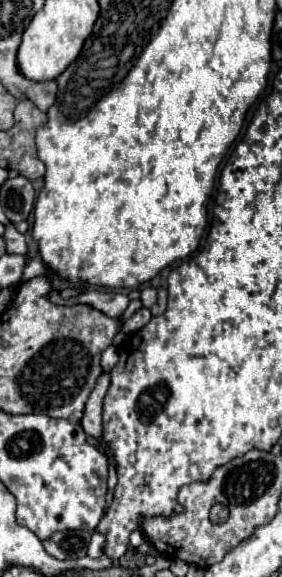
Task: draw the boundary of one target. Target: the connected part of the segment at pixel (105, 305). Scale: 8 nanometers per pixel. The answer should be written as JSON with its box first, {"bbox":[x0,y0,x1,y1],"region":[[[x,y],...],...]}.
{"bbox":[71,290,129,316],"region":[[[87,290],[83,292],[81,296],[77,296],[75,300],[71,302],[83,302],[83,304],[89,304],[101,312],[105,312],[107,316],[121,316],[123,310],[127,308],[129,304],[129,298],[125,294],[117,294],[117,292],[97,292],[97,290]]]}

